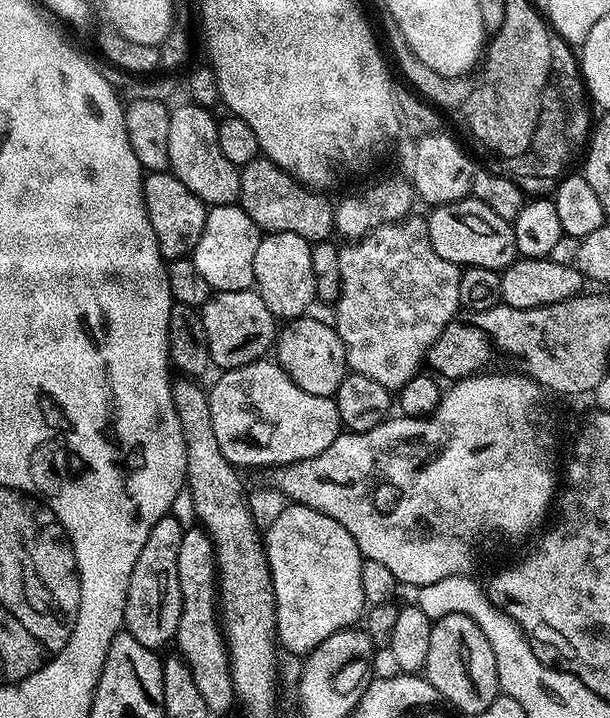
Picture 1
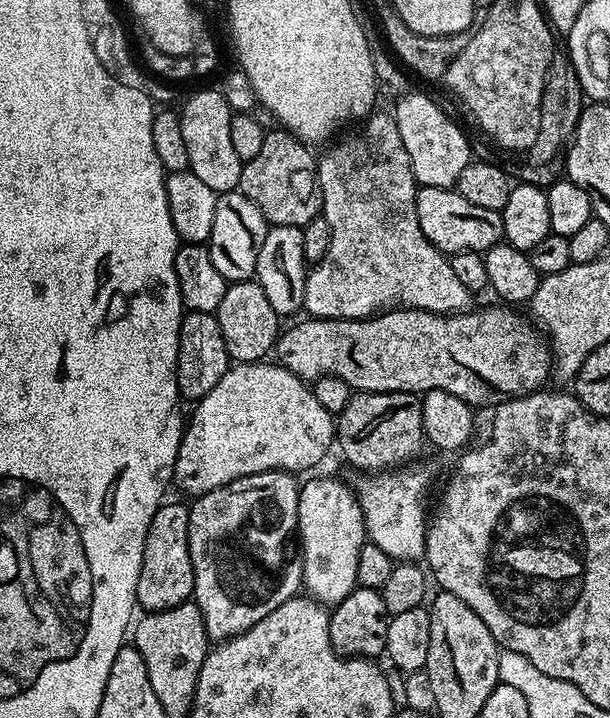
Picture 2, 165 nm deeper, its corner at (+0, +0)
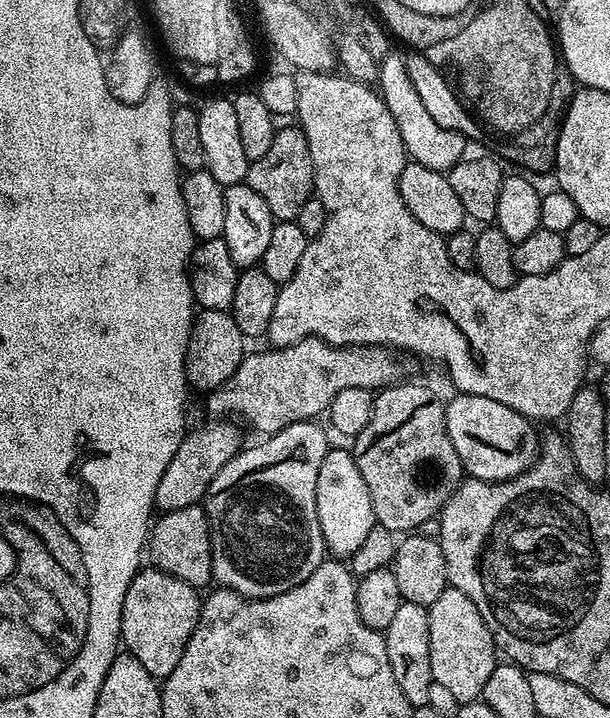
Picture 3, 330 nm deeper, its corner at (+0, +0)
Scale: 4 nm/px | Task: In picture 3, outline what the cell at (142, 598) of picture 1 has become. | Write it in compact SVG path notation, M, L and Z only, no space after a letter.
M200 504L157 515L148 534L146 552L149 557L152 555L151 563L155 567L192 588L204 590L213 583L212 527L208 525L208 514Z

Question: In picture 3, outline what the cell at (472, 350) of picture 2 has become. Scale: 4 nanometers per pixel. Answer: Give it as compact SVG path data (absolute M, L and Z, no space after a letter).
M311 336L305 340L294 342L285 348L269 347L268 352L256 352L245 355L244 361L234 370L234 374L214 391L207 393L208 408L216 418L236 418L241 416L250 427L260 434L280 432L286 426L303 420L315 421L323 417L328 411L330 402L334 402L334 394L338 390L347 388L366 388L379 390L387 388L399 381L400 364L396 361L395 351L379 346L365 346L363 348L335 348L320 340L317 336Z

